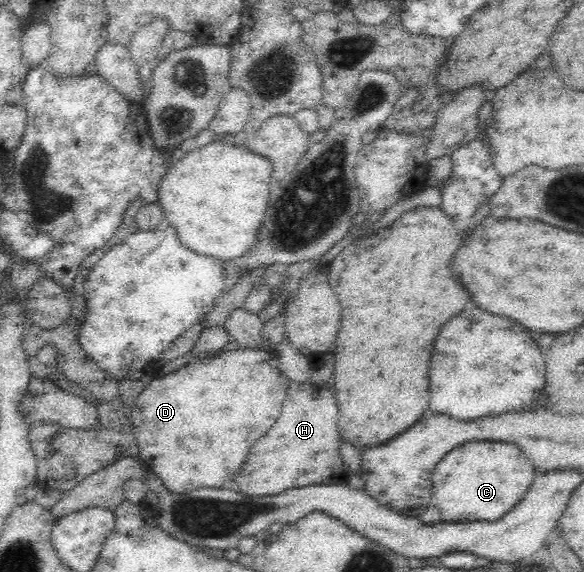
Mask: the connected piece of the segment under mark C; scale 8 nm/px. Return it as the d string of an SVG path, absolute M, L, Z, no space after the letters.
M472 441L454 449L439 461L432 472L432 503L441 511L442 522L496 521L508 513L529 490L538 471L521 447L500 441Z

